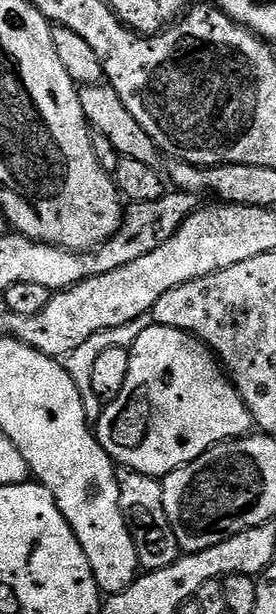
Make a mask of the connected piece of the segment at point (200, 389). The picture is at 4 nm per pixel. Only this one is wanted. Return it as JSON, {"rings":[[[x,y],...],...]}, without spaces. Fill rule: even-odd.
{"rings":[[[154,324],[151,328],[147,328],[147,332],[143,332],[139,336],[139,340],[135,340],[135,344],[129,350],[129,355],[131,356],[131,372],[127,372],[127,384],[123,384],[123,392],[119,392],[119,396],[115,396],[115,400],[102,409],[100,420],[95,424],[98,442],[108,452],[114,463],[117,463],[120,467],[160,480],[171,471],[187,465],[199,456],[203,456],[203,452],[207,452],[220,442],[227,442],[230,438],[243,438],[254,429],[253,418],[249,414],[247,404],[243,404],[239,392],[229,381],[229,375],[225,373],[213,351],[200,338],[194,338],[192,334],[184,334],[184,332],[175,328]]]}

